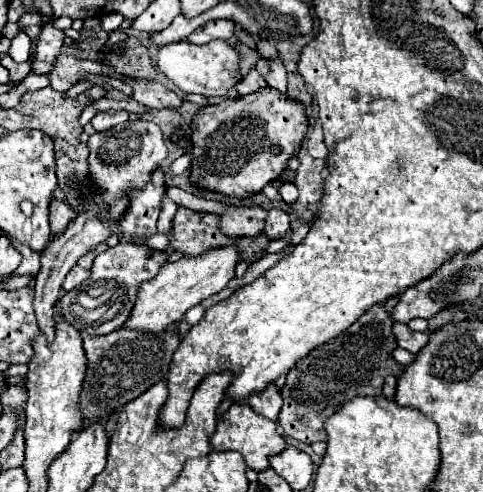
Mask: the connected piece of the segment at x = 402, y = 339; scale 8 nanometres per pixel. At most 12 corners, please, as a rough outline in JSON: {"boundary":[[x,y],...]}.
{"boundary":[[403,323],[393,325],[397,345],[417,353],[429,333],[411,331]]}

